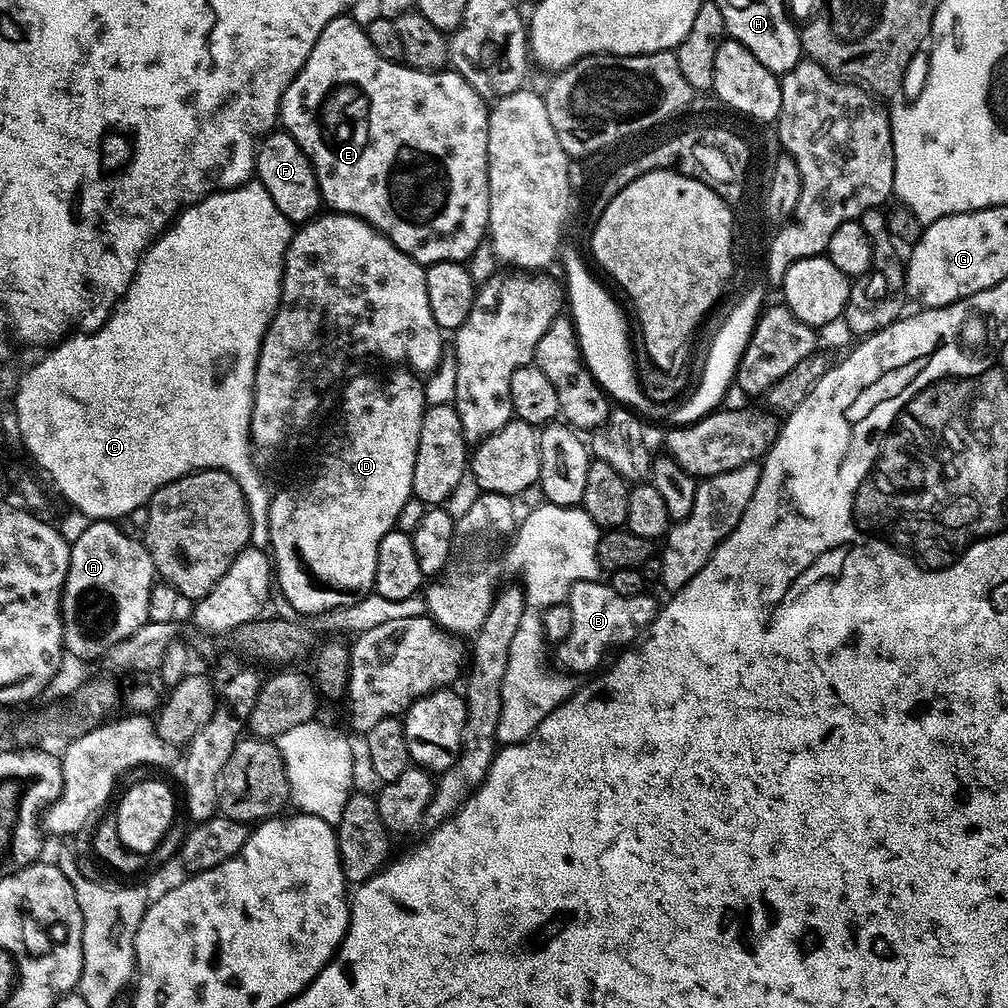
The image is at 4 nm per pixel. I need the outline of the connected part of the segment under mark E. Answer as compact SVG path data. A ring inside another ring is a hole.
M345 14L334 18L326 26L326 30L322 30L322 34L318 38L318 42L314 42L314 50L310 50L310 58L306 58L306 62L302 66L300 73L290 82L290 86L284 91L284 96L280 100L279 123L282 125L283 131L288 132L294 138L294 142L298 142L300 149L310 158L313 168L316 170L318 178L318 186L320 187L320 199L331 211L344 212L348 216L356 216L359 220L366 221L367 224L377 228L381 234L394 246L398 246L398 250L402 250L410 258L414 258L419 264L425 266L429 264L437 264L438 262L446 262L447 260L459 260L466 262L474 254L474 250L478 250L480 244L485 243L486 233L488 231L488 114L490 104L485 97L478 94L478 90L474 90L474 86L470 86L470 82L466 82L466 78L462 78L456 72L451 70L441 70L438 72L423 72L417 68L410 68L403 62L395 60L387 60L382 58L382 54L378 54L378 50L374 50L374 46L370 46L370 38L367 31L360 27L352 20L351 15Z

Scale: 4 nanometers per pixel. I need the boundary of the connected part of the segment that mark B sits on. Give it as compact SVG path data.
M583 580L575 584L568 591L566 601L572 615L570 634L566 634L566 638L555 645L555 663L569 674L595 673L605 663L604 655L611 648L620 650L631 645L655 620L658 603L656 604L654 597L648 595L647 591L629 596L618 594L611 583L600 580Z

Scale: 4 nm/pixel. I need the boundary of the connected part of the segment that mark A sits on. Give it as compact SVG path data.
M98 520L87 525L73 539L70 544L70 566L66 574L66 582L64 589L60 595L60 617L62 618L62 634L64 635L64 647L69 657L77 656L80 660L92 660L95 658L103 658L112 646L118 646L118 642L122 642L122 638L130 638L130 634L134 634L134 630L138 630L141 626L148 623L148 607L150 606L150 590L154 581L157 579L156 567L150 558L150 554L144 548L143 543L139 539L136 540L132 536L127 536L119 527L119 523L110 520Z

